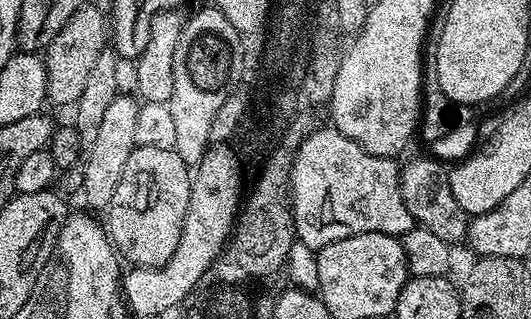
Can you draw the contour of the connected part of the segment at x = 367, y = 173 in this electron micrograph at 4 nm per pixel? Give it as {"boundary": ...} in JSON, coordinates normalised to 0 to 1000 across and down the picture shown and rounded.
{"boundary":[[[595,398],[580,433],[567,448],[557,473],[557,492],[550,511],[548,577],[546,577],[546,639],[550,649],[550,683],[557,702],[559,759],[586,787],[599,787],[606,774],[614,774],[614,762],[637,762],[637,749],[659,749],[659,737],[682,737],[684,730],[725,730],[736,743],[759,743],[765,724],[772,724],[780,712],[780,687],[772,674],[772,661],[765,649],[765,636],[757,624],[757,599],[753,596],[753,536],[755,520],[748,514],[740,495],[714,492],[712,486],[697,486],[697,473],[689,473],[674,448],[667,448],[667,436],[652,436],[652,423],[644,423],[631,398]]]}

